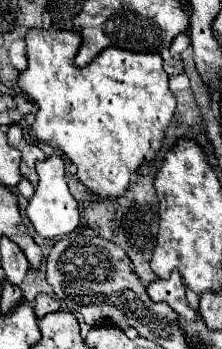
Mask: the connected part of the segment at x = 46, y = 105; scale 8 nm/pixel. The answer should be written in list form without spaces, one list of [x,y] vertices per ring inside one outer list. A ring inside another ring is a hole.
[[[39,30],[39,32],[27,32],[25,36],[25,42],[27,42],[27,70],[19,74],[19,88],[29,96],[33,98],[33,102],[37,102],[37,118],[35,118],[32,126],[30,127],[30,134],[33,134],[33,138],[37,142],[47,142],[49,146],[53,148],[59,148],[63,150],[69,160],[77,166],[77,176],[79,180],[99,198],[99,200],[107,200],[107,198],[119,198],[123,196],[129,186],[131,186],[131,176],[143,166],[143,164],[149,164],[157,158],[161,146],[163,146],[163,138],[165,138],[165,130],[167,126],[171,124],[173,120],[173,114],[175,114],[175,96],[171,94],[169,90],[169,76],[167,72],[163,70],[163,60],[159,54],[137,54],[137,52],[129,52],[129,50],[121,50],[121,48],[105,48],[91,64],[87,64],[85,68],[77,68],[71,64],[71,60],[75,58],[77,54],[77,48],[81,44],[81,36],[77,32],[63,32],[63,30]]]

